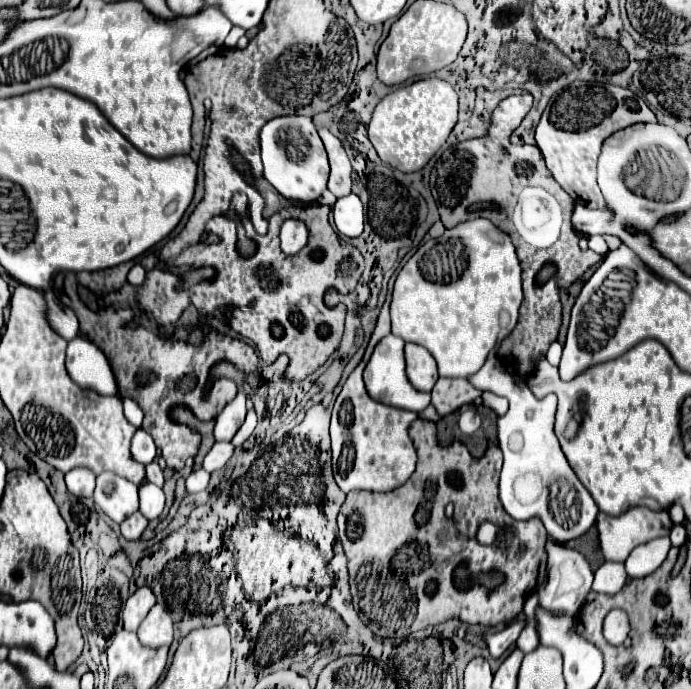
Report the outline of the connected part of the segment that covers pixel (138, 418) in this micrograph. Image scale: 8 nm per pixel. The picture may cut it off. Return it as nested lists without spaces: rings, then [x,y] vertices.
[[[129,398],[126,399],[126,404],[127,406],[123,406],[123,412],[126,419],[136,428],[141,428],[144,418],[142,409],[135,401],[133,401],[132,406],[132,400],[130,400]]]

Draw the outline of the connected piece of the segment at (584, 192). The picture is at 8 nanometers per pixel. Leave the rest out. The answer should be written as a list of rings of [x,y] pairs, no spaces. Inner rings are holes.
[[[572,82],[548,102],[536,128],[536,142],[550,174],[576,200],[576,204],[604,208],[606,202],[596,184],[596,160],[600,146],[610,134],[638,122],[656,122],[656,116],[632,90],[614,84]]]

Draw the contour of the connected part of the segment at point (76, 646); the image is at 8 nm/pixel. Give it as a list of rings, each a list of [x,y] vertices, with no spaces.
[[[48,610],[58,626],[58,648],[54,648],[54,664],[58,670],[66,670],[82,652],[84,640],[80,626],[76,622],[78,614],[58,614],[58,610]]]

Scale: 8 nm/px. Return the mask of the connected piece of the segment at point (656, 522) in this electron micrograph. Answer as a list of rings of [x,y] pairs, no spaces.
[[[634,506],[634,508],[630,508],[628,512],[620,514],[620,516],[608,516],[608,514],[600,512],[598,518],[596,518],[600,550],[602,550],[604,558],[612,560],[612,562],[624,562],[630,556],[630,552],[642,542],[650,542],[650,540],[660,538],[660,536],[668,536],[672,526],[674,524],[672,524],[666,510],[654,512],[654,510],[646,508],[646,506]]]

